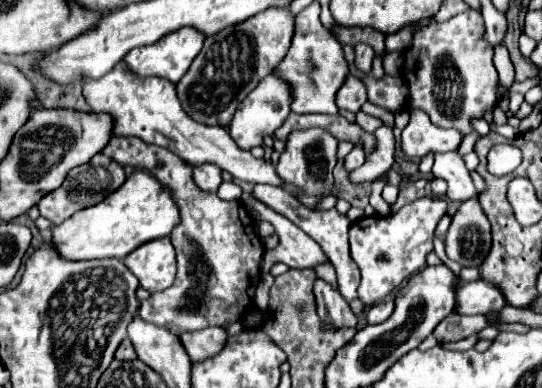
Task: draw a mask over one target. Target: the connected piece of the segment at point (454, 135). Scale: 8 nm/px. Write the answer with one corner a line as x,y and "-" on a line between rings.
421,110
409,112
409,124
401,134
401,148
407,158
421,158
427,152
449,152
461,144
463,136
455,128
437,128

